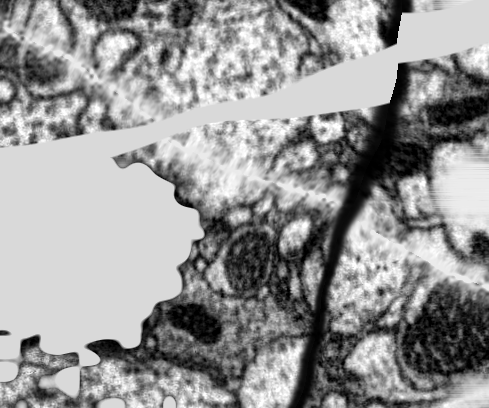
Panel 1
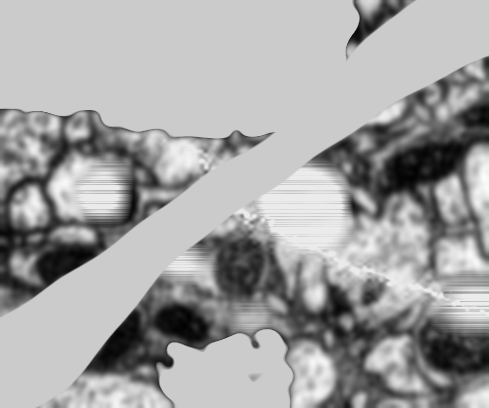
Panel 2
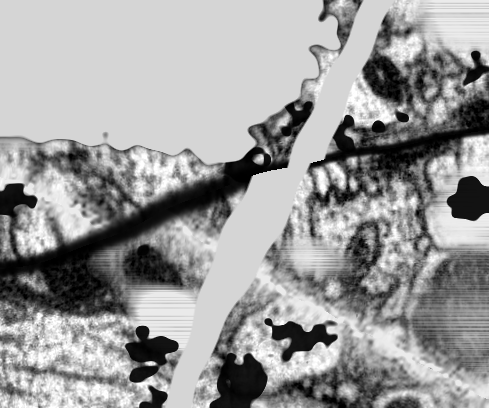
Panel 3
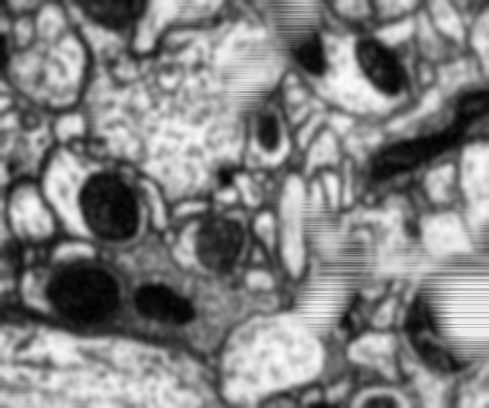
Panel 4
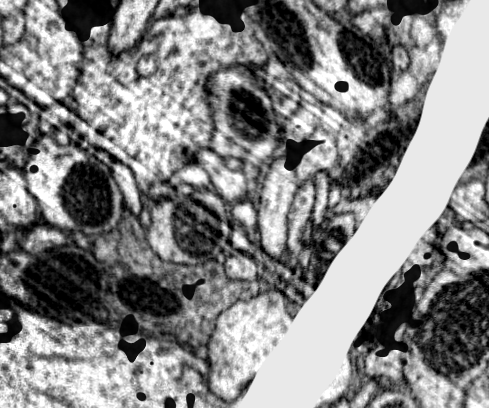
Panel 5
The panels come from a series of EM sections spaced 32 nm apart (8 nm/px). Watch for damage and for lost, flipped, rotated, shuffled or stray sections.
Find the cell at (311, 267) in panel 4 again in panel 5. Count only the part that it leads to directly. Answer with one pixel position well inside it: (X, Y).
(302, 208)

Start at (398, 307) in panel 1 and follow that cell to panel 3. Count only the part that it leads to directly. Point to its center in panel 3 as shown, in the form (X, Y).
(400, 295)

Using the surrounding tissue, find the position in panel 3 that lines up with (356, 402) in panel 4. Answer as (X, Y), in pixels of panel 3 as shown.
(377, 401)

